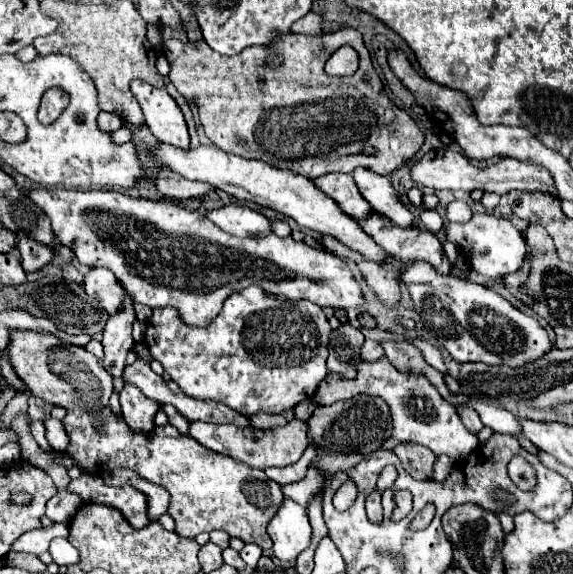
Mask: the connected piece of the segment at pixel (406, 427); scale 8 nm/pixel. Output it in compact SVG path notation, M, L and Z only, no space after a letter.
M381 357L377 361L359 361L355 379L345 379L341 373L327 373L313 399L317 405L333 405L335 401L347 401L361 393L379 397L389 405L393 417L393 437L399 443L419 443L433 449L433 453L437 455L453 457L453 461L465 459L479 445L477 435L469 433L461 423L455 405L447 403L425 375L399 371L387 357Z

